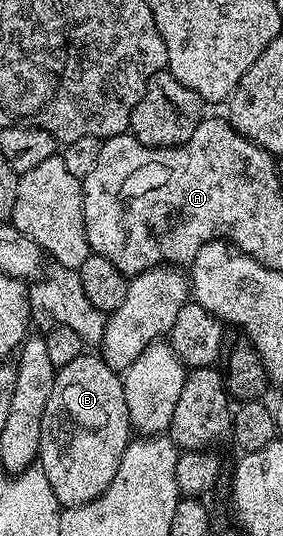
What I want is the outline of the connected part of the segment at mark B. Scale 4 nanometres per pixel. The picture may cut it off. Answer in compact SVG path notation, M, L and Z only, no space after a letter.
M82 355L71 359L61 369L56 370L53 378L51 399L47 399L47 407L41 424L41 452L39 468L45 473L58 503L66 510L83 507L94 501L115 479L115 471L119 471L119 463L123 459L123 451L131 440L131 426L127 415L127 399L123 395L123 380L118 370L107 367L100 356Z

